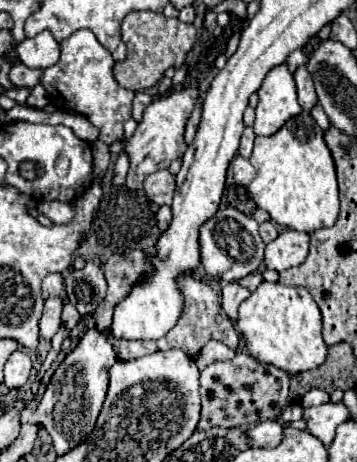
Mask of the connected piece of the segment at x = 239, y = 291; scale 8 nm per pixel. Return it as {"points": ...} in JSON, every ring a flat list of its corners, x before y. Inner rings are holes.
{"points":[[232,282,230,286,222,288,222,308,224,312,230,316,232,322,238,320,238,306,250,296,250,292,242,286,238,286,238,282]]}

